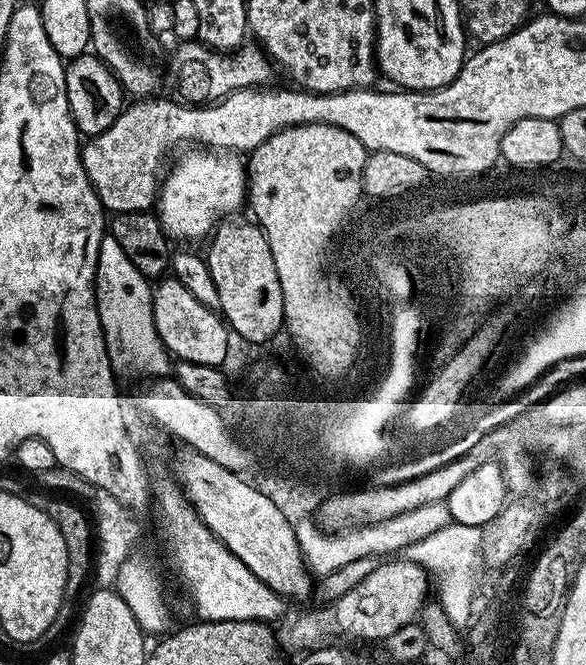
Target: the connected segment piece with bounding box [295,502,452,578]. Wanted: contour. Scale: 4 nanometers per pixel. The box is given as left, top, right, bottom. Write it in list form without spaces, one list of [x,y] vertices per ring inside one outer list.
[[[446,502],[430,503],[416,510],[406,511],[394,518],[384,519],[380,523],[362,524],[344,529],[343,532],[327,533],[315,519],[309,518],[295,525],[298,546],[304,555],[305,565],[316,578],[329,576],[334,570],[346,566],[346,562],[358,562],[358,558],[384,558],[401,553],[408,545],[416,543],[426,536],[451,523]]]

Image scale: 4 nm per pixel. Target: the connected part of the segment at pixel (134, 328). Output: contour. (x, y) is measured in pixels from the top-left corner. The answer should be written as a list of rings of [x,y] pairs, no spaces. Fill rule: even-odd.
[[[111,234],[105,235],[96,263],[96,309],[104,331],[106,350],[112,360],[112,371],[117,374],[125,372],[128,376],[143,378],[164,378],[169,375],[170,353],[164,349],[154,324],[152,290],[149,277],[143,276],[134,262],[130,262],[126,250],[118,246]]]

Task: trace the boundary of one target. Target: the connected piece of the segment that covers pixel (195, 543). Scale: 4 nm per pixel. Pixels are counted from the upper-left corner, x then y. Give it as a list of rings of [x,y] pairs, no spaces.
[[[179,487],[155,493],[154,508],[160,511],[164,544],[176,563],[176,572],[196,607],[200,620],[262,620],[276,622],[284,612],[285,597],[256,577],[202,522],[188,497]]]

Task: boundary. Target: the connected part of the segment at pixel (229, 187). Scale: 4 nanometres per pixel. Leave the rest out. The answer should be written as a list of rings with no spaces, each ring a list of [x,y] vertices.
[[[188,150],[184,156],[184,161],[173,170],[172,173],[167,173],[166,179],[163,181],[162,187],[158,192],[158,199],[154,205],[155,211],[160,218],[160,224],[164,228],[164,235],[176,240],[201,240],[201,242],[207,241],[211,237],[215,227],[221,220],[231,217],[240,207],[245,207],[246,204],[246,164],[243,159],[237,153],[234,152],[221,152],[219,150]]]

